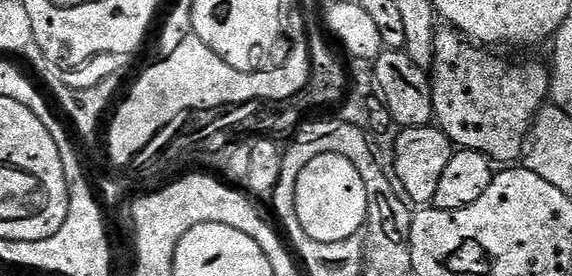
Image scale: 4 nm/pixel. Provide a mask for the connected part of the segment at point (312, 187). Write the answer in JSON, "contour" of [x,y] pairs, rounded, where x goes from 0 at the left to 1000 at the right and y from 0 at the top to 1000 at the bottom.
{"contour":[[[587,558],[542,580],[521,641],[517,761],[521,801],[544,870],[582,880],[631,844],[643,801],[643,670],[633,652],[629,605]]]}

